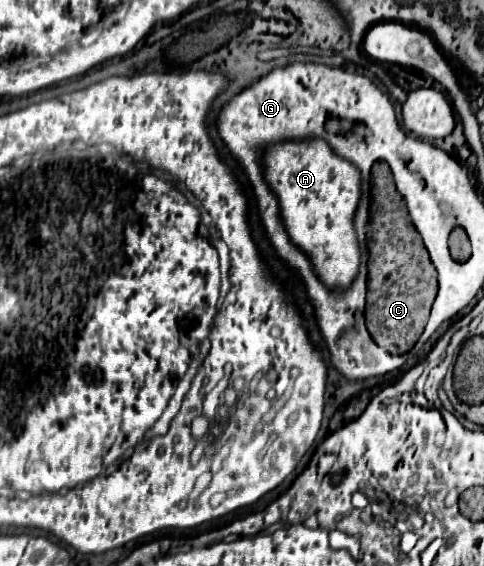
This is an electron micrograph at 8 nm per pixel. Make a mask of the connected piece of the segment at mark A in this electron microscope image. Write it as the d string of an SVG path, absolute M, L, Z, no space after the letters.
M290 140L290 144L274 144L274 148L266 148L262 154L262 168L266 184L270 184L272 192L278 196L280 218L292 244L308 256L318 280L328 290L346 292L360 268L360 244L354 232L354 216L358 200L362 198L362 176L358 168L348 160L334 156L324 140Z

